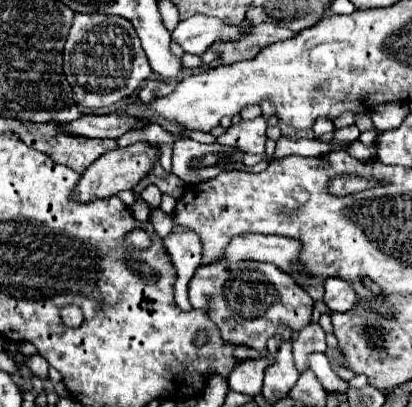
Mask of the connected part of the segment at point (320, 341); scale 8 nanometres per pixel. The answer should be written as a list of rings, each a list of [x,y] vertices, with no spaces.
[[[311,321],[309,325],[305,325],[297,339],[293,341],[293,357],[295,357],[295,363],[299,367],[299,371],[307,369],[307,353],[313,353],[313,351],[321,351],[325,353],[327,351],[327,343],[325,343],[325,331],[319,323]]]

